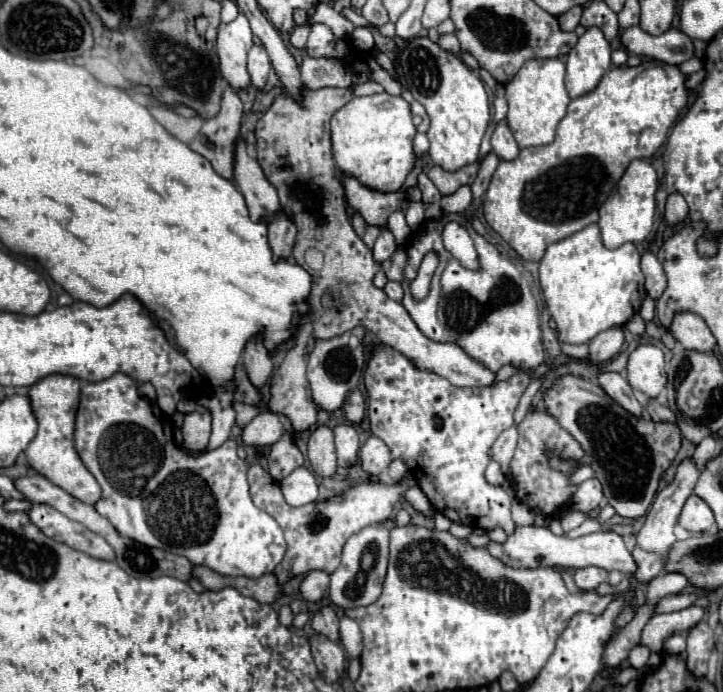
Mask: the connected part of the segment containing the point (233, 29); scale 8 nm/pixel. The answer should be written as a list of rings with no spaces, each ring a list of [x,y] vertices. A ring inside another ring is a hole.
[[[239,13],[235,21],[219,25],[217,35],[219,71],[235,91],[247,89],[251,85],[251,77],[247,73],[247,51],[251,47],[253,47],[253,33],[243,13]]]

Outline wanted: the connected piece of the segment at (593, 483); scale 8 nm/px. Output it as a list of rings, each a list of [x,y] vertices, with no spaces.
[[[587,479],[585,483],[579,485],[579,489],[571,501],[571,509],[577,509],[581,513],[589,513],[591,509],[595,509],[601,503],[603,503],[601,481],[599,479]]]

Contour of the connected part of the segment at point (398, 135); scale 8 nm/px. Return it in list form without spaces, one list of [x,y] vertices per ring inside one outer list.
[[[385,91],[369,97],[353,97],[331,119],[333,159],[343,175],[353,175],[367,187],[377,191],[399,191],[417,165],[417,155],[413,151],[415,133],[411,107],[403,97]]]

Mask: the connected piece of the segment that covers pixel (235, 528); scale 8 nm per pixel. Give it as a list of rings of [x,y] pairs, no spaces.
[[[115,373],[99,383],[81,385],[75,447],[81,461],[89,471],[97,473],[97,483],[103,487],[103,495],[95,503],[97,513],[105,515],[121,535],[137,539],[147,547],[173,551],[187,557],[193,565],[205,565],[221,575],[249,575],[257,579],[263,573],[273,573],[287,545],[279,523],[251,501],[247,465],[237,457],[237,441],[227,439],[215,451],[197,457],[181,451],[173,441],[171,419],[167,419],[155,401],[141,397],[137,387],[139,383],[125,373]]]

